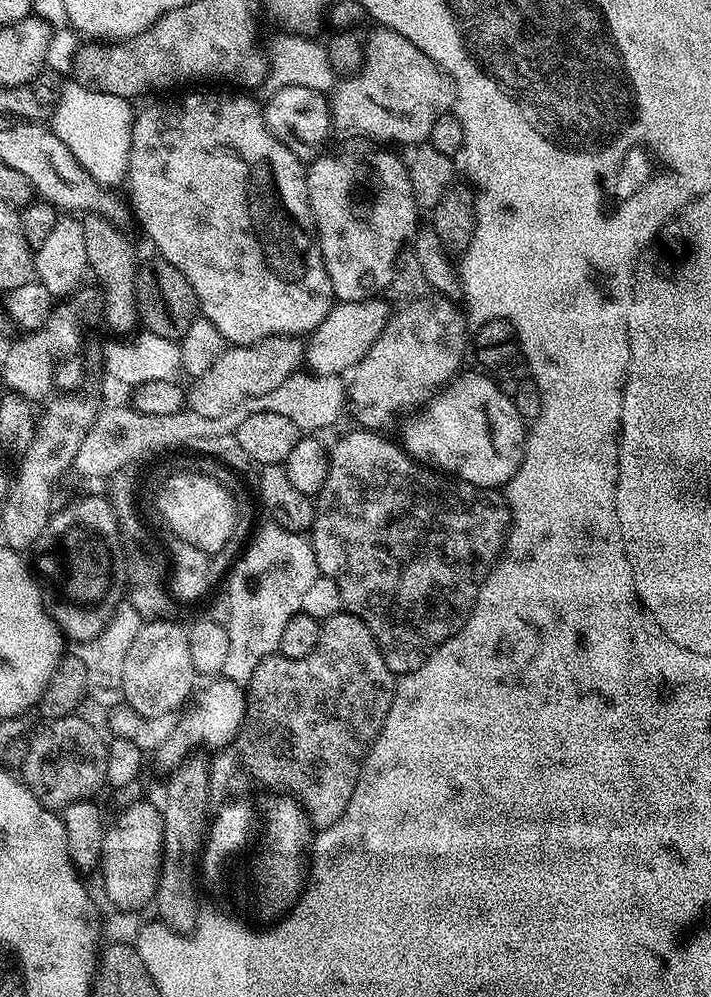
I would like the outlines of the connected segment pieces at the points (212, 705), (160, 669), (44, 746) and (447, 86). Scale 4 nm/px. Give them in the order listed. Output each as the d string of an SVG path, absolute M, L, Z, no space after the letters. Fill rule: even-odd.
M216 678L204 689L195 693L190 707L177 719L174 730L163 746L155 753L156 760L167 770L175 770L189 759L188 751L191 748L214 748L223 749L223 744L231 745L244 723L244 702L246 692L241 685L227 678ZM189 711L189 712L188 712ZM188 712L188 713L187 713ZM188 756L188 757L187 757Z
M171 619L144 622L123 663L120 686L124 691L123 703L143 716L171 716L177 711L175 708L183 709L193 695L192 683L198 680L194 662L190 662L187 631L172 623Z
M65 714L57 720L47 721L43 725L45 728L36 737L33 735L28 740L28 753L22 769L22 783L32 791L34 798L38 798L38 802L42 802L44 808L63 810L79 800L92 800L95 792L100 787L102 789L105 787L108 749L105 737L100 737L99 730L90 721L76 715L80 714Z
M383 26L373 27L368 40L363 45L363 63L359 71L345 76L335 85L336 124L344 132L357 132L360 136L369 136L372 140L385 140L385 145L408 144L415 146L427 141L434 122L440 116L447 116L453 111L456 88L452 80L439 66L429 58L414 42L402 34Z

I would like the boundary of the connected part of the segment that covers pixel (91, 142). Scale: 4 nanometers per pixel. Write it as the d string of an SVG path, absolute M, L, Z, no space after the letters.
M83 88L81 92L72 92L68 100L64 100L64 112L72 112L72 128L84 128L84 163L81 168L87 170L88 175L100 186L112 186L108 184L121 183L125 176L120 172L120 164L124 164L124 124L128 124L128 113L120 112L120 96L107 96L101 92L92 92L89 88Z

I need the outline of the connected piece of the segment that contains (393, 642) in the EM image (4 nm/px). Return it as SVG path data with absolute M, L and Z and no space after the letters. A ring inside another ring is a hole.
M355 431L346 433L336 445L331 445L326 482L322 486L319 496L314 500L316 517L310 529L310 539L316 567L319 575L330 578L339 586L344 603L343 611L348 612L351 616L357 616L368 627L380 648L380 653L384 655L384 661L389 670L393 674L413 672L416 668L422 667L429 652L450 639L472 613L472 607L478 598L478 590L489 572L492 571L492 566L503 549L504 538L508 534L510 523L508 501L503 491L494 488L479 488L473 484L467 484L465 480L449 478L431 467L421 466L404 451L399 443L391 444L386 437L380 436L384 434L379 431Z

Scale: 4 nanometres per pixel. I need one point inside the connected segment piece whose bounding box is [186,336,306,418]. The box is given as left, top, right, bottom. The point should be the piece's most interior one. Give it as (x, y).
(245, 371)

